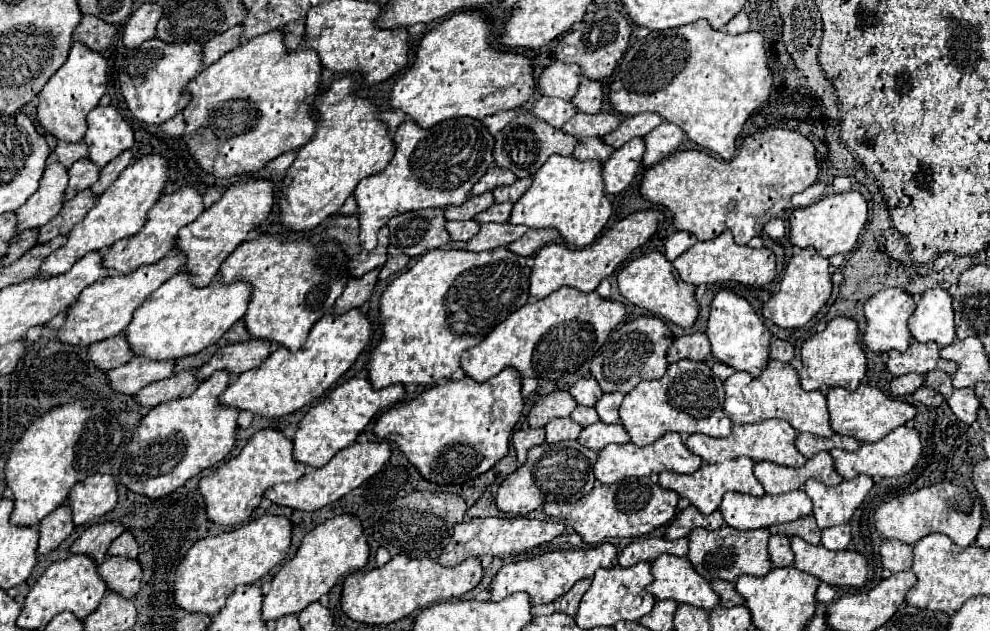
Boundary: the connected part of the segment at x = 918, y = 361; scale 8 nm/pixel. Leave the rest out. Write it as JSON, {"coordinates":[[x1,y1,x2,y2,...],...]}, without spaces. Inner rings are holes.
{"coordinates":[[911,340,907,352,897,352,897,350,889,350,889,360,887,360,887,370,893,376,903,376,909,372,917,372,917,374,927,374,931,370,943,370,947,374,955,374,957,366,953,366,953,362,945,362,939,356,939,348,933,342,921,344]]}

